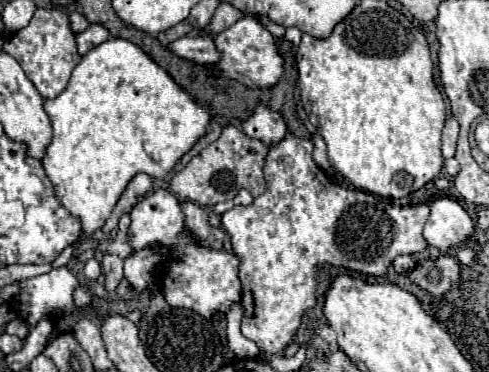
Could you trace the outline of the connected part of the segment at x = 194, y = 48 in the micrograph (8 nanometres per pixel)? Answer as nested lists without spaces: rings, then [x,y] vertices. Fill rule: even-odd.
[[[201,36],[177,38],[175,42],[169,44],[169,50],[175,56],[185,58],[185,60],[195,62],[195,64],[215,64],[221,58],[221,54],[215,50],[213,38],[201,38]]]

